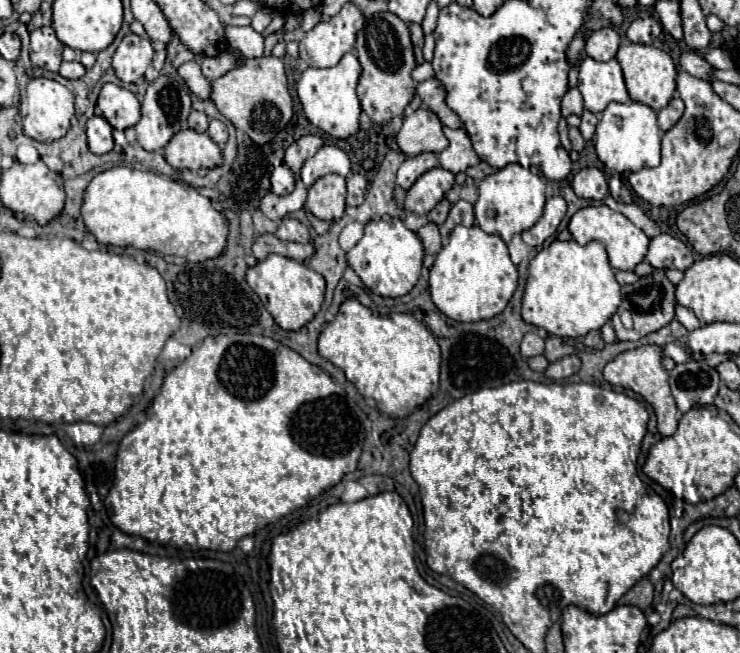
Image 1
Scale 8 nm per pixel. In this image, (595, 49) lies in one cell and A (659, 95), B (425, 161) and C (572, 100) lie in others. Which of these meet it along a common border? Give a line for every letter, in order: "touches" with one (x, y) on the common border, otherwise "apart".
A: touches (618, 49)
B: apart
C: apart

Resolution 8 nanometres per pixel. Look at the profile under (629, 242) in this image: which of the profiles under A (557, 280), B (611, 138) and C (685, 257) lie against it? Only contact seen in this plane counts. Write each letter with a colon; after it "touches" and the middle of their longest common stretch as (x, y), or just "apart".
A: touches (604, 248)
B: apart
C: touches (647, 249)

